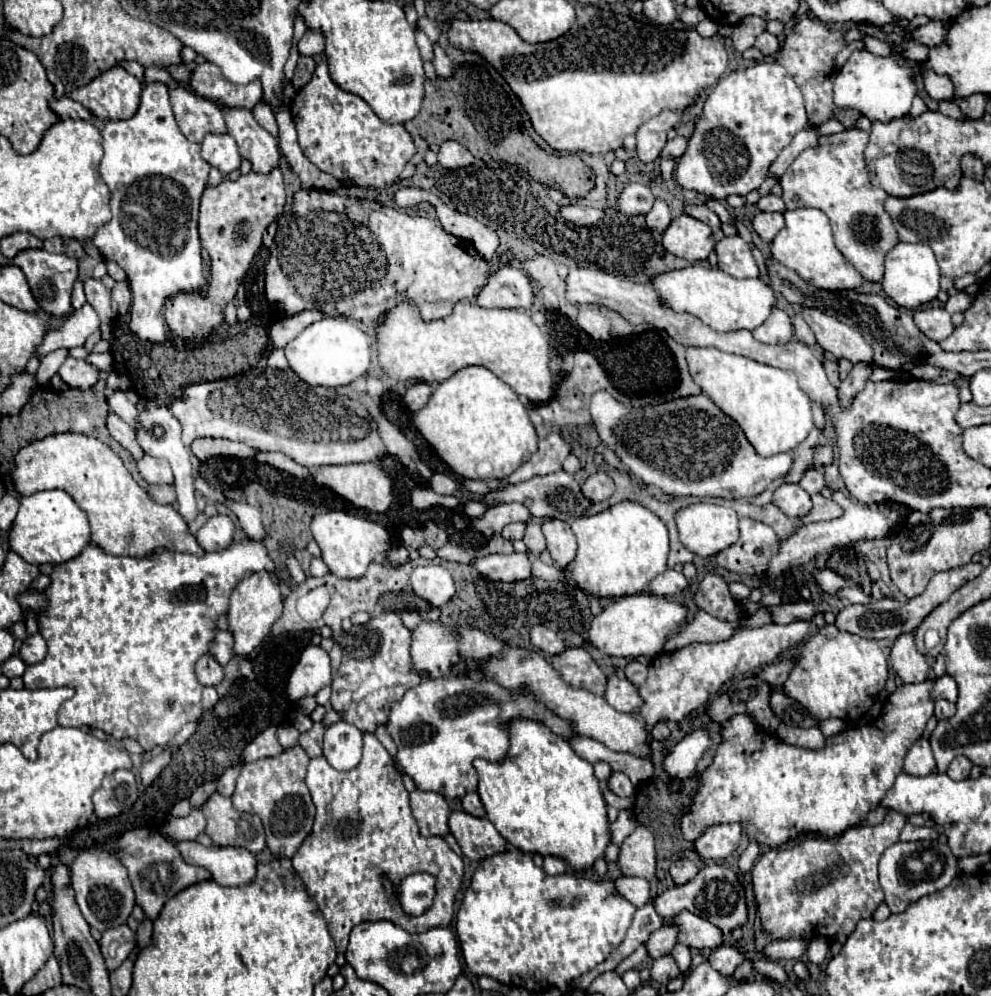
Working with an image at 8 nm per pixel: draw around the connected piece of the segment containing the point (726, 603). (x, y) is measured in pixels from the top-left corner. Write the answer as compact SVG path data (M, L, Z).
M708 573L696 593L696 605L704 609L706 613L718 617L723 621L737 621L745 615L738 609L737 600L735 600L726 581L720 575Z

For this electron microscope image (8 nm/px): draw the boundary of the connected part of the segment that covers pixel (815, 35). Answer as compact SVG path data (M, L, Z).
M802 19L802 21L798 21L794 25L794 29L790 31L790 35L786 37L782 49L776 55L776 61L786 67L786 71L792 75L792 79L796 81L796 85L804 93L804 101L806 101L806 111L808 111L810 125L822 125L830 117L836 117L846 127L852 127L854 121L860 115L858 111L852 111L852 109L836 111L836 107L832 103L832 85L834 85L834 79L836 79L834 57L836 57L838 51L842 51L846 47L844 33L846 31L828 29L818 19Z

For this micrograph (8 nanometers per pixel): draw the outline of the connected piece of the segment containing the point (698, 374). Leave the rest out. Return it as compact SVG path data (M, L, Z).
M686 347L690 375L702 391L744 431L756 453L772 457L792 451L812 431L810 399L798 387L794 373L758 363L750 357L724 353L714 347Z

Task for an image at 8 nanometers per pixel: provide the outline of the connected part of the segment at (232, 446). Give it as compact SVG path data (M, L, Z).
M214 437L194 439L190 449L200 461L206 461L208 457L218 457L218 455L250 459L256 453L252 447L248 447L244 443L236 443L236 441L230 441L230 439L214 439Z

